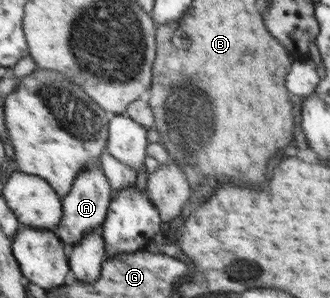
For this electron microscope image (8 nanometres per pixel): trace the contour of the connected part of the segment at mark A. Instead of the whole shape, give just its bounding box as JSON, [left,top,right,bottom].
[56,161,114,249]

